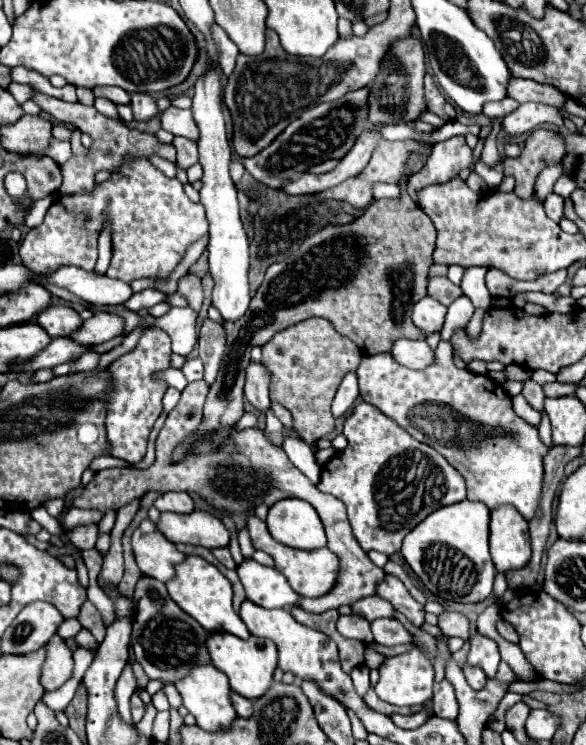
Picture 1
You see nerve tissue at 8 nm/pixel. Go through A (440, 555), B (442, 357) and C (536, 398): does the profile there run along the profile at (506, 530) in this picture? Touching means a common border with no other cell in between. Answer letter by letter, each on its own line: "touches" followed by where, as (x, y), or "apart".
A: touches (488, 542)
B: touches (513, 507)
C: apart

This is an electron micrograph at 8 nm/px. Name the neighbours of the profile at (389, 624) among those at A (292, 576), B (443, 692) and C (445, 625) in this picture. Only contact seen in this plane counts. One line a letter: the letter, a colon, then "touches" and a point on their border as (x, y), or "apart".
A: apart
B: apart
C: apart

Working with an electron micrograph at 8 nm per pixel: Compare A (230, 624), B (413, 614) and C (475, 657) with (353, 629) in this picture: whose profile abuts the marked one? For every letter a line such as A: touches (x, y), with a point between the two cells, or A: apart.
A: apart
B: apart
C: apart

